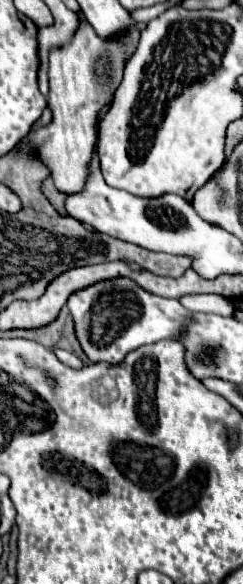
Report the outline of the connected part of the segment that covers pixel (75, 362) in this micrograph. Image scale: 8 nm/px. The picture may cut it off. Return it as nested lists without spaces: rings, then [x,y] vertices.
[[[53,349],[55,351],[55,355],[61,359],[61,363],[65,363],[67,367],[71,367],[71,369],[81,369],[83,367],[83,361],[77,357],[77,355],[73,355],[73,353],[69,353],[69,351],[65,351],[65,349]]]

